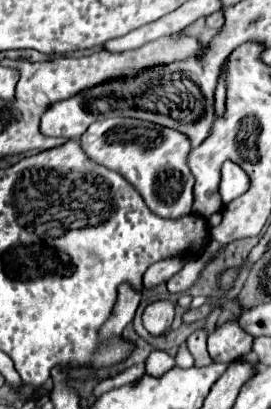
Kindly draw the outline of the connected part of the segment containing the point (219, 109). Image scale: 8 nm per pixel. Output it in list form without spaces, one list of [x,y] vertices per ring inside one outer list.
[[[223,68],[220,80],[215,89],[215,114],[216,118],[223,115],[225,110],[225,100],[226,100],[226,68]]]

